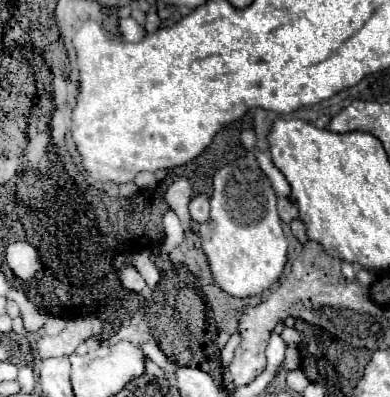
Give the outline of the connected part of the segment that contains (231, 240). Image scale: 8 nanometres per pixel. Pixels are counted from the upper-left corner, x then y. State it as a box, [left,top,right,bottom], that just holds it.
[199,156,289,298]

